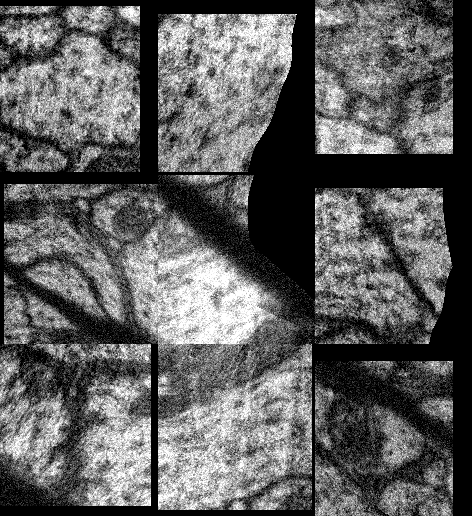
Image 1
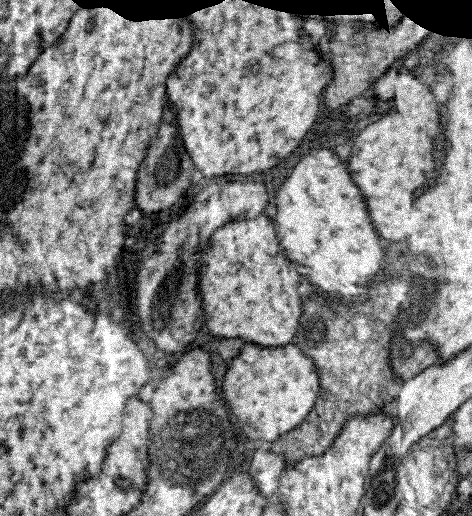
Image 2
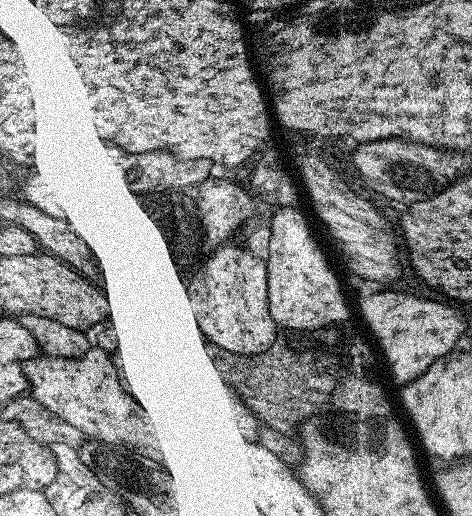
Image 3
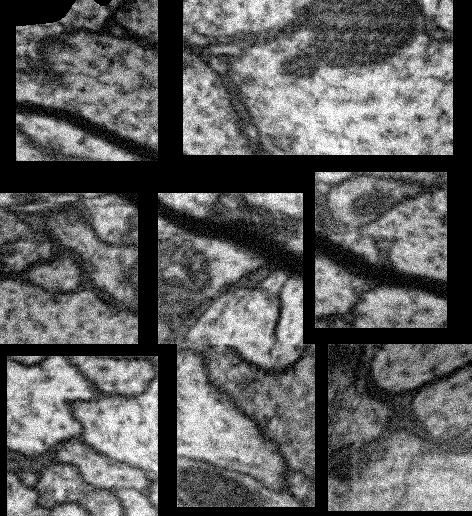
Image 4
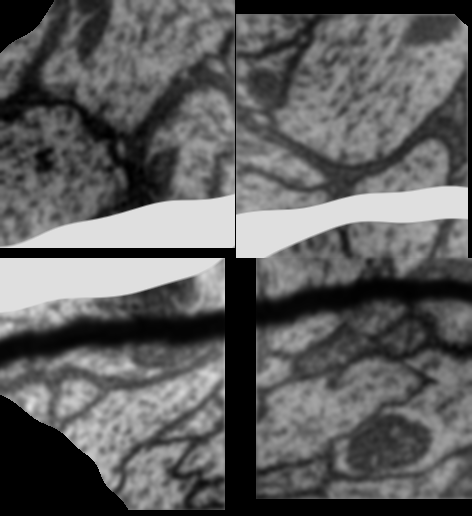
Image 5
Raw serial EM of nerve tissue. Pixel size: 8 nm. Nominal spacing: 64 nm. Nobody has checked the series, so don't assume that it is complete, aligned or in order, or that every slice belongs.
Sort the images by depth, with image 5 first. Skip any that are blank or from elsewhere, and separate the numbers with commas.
5, 1, 4, 3, 2

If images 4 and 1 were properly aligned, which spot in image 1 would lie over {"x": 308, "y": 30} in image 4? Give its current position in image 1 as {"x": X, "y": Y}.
{"x": 173, "y": 375}

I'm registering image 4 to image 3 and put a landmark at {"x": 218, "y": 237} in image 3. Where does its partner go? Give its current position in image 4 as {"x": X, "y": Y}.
{"x": 228, "y": 281}

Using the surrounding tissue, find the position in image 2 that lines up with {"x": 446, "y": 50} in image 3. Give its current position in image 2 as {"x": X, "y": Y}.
{"x": 82, "y": 114}

